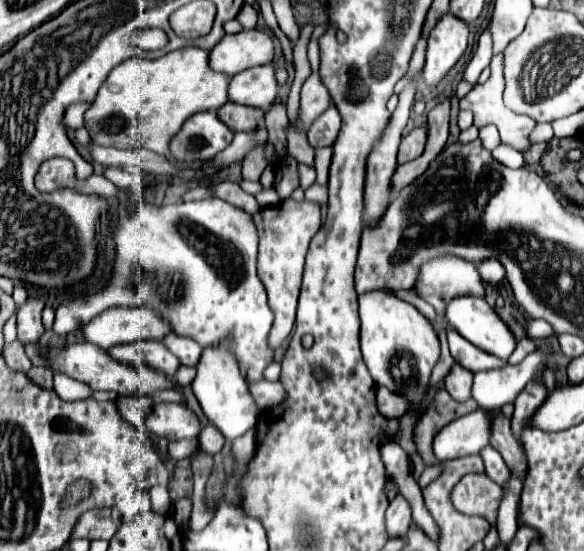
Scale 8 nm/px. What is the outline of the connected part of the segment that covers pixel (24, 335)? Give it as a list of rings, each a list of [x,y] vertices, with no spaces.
[[[27,297],[27,301],[17,309],[17,333],[21,343],[37,343],[43,325],[41,325],[41,311],[45,303],[37,297]]]

